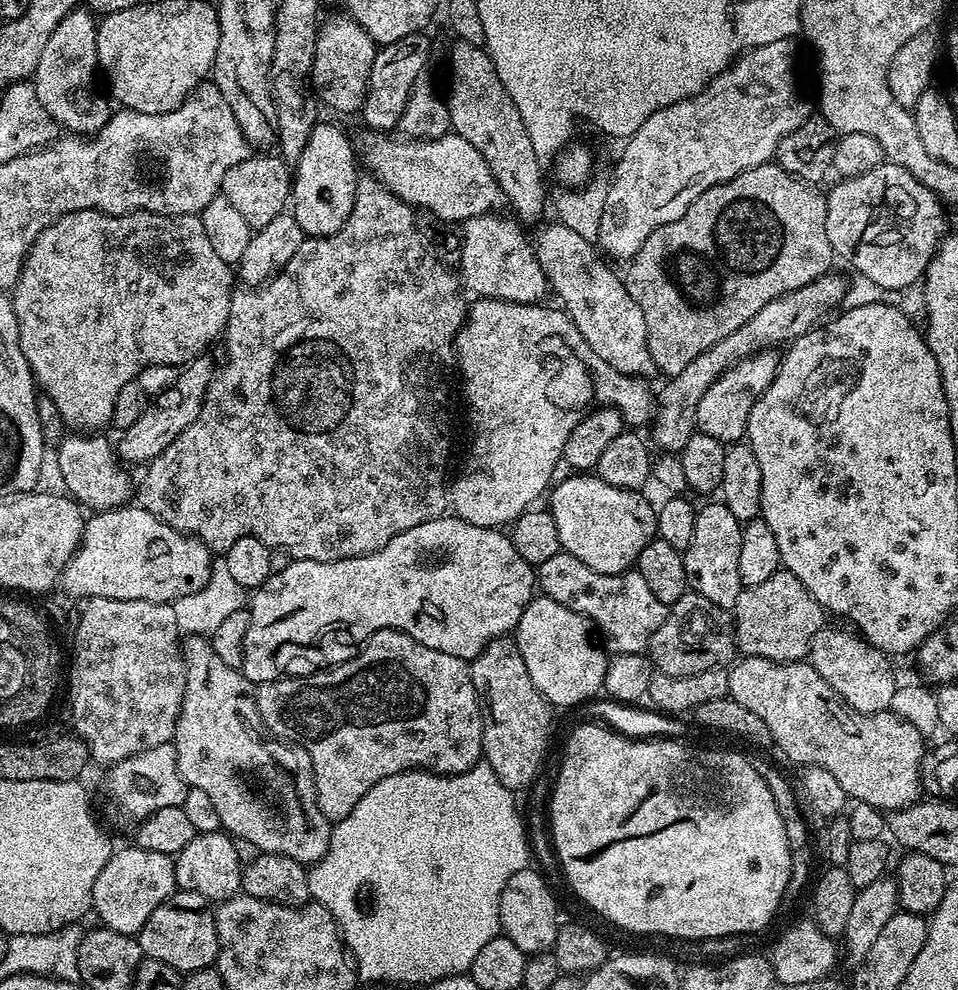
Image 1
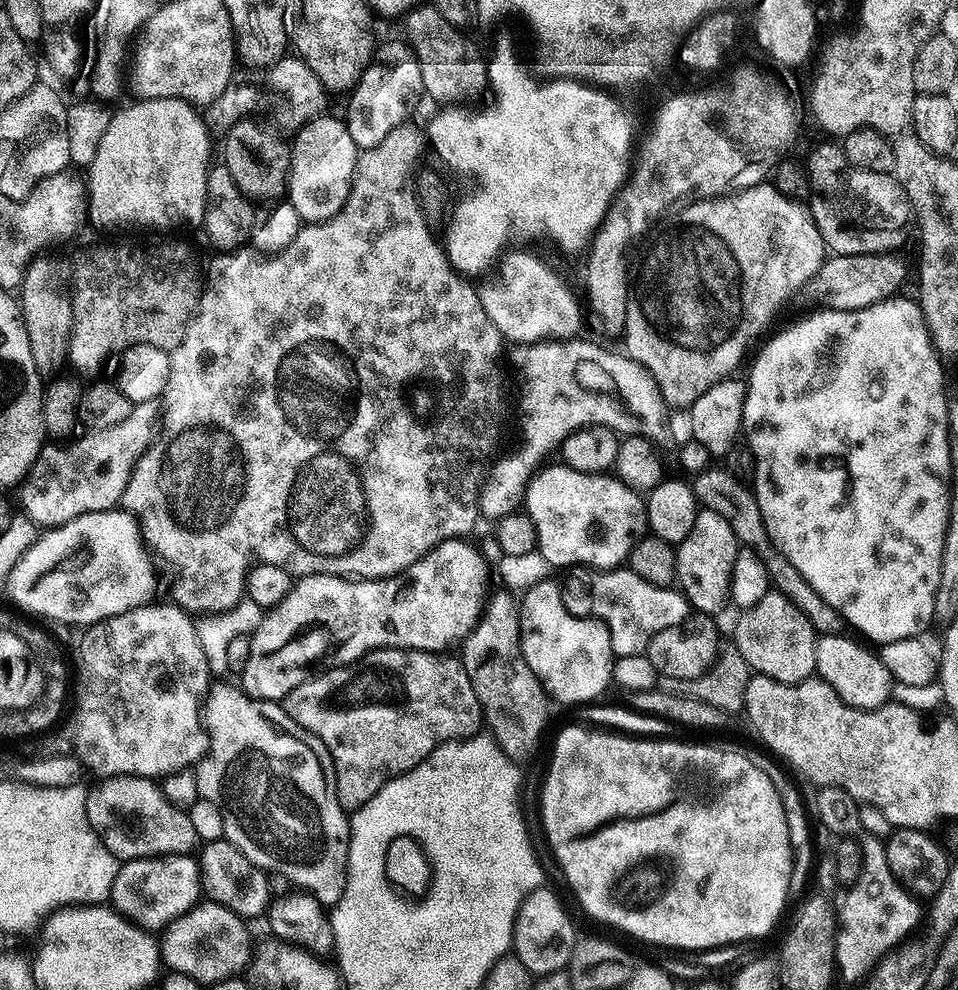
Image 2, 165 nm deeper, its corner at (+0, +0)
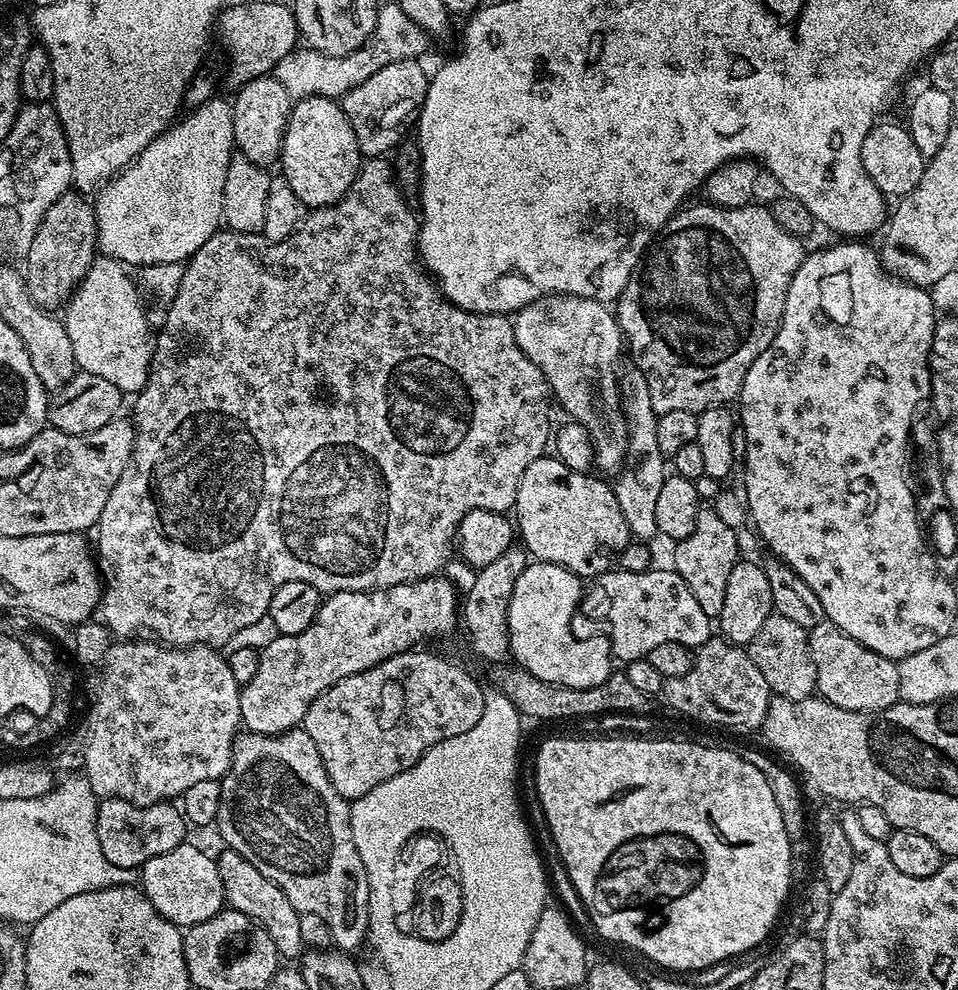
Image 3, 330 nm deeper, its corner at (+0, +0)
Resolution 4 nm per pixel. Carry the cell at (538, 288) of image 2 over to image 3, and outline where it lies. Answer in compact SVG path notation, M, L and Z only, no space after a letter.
M557 294L555 296L549 296L547 298L541 298L536 300L532 304L527 304L525 308L521 308L519 312L515 313L514 323L512 329L516 335L516 341L518 346L526 354L526 358L530 358L530 362L534 362L534 366L538 366L538 370L542 370L542 374L546 378L548 387L550 389L551 395L569 412L571 419L575 423L583 426L585 430L590 434L594 448L594 464L598 469L601 468L604 472L616 472L619 473L621 469L625 467L626 464L626 453L628 451L628 423L624 417L624 410L622 407L622 384L618 379L618 372L616 376L616 359L620 356L620 344L622 348L622 333L617 320L617 317L613 315L611 311L608 312L603 303L598 300L587 300L581 296L569 296L567 294Z

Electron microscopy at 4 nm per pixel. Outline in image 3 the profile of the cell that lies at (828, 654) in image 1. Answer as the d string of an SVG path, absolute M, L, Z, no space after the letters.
M827 622L811 628L808 641L816 667L816 692L823 699L855 712L884 712L900 700L897 661L862 646L862 642L854 642L854 638Z

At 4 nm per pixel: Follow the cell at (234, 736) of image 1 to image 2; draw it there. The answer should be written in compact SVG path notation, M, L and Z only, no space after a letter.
M213 683L210 693L202 705L202 719L204 727L208 730L208 753L194 768L198 790L200 791L199 799L201 801L209 800L220 811L220 824L224 827L224 832L222 832L223 839L228 840L238 850L242 850L242 854L246 854L246 858L250 858L250 862L254 866L264 869L265 872L273 877L281 876L282 879L296 884L292 886L309 893L319 904L334 906L344 897L344 887L348 881L348 843L350 842L350 830L352 829L349 813L338 802L335 783L330 782L329 777L328 780L324 777L326 764L322 756L322 761L320 761L319 754L303 740L303 738L305 739L304 728L297 724L292 724L290 730L296 736L291 736L288 732L279 732L272 724L287 725L289 723L289 718L284 713L283 707L279 703L270 700L252 700L244 693L243 688L235 683L232 684Z

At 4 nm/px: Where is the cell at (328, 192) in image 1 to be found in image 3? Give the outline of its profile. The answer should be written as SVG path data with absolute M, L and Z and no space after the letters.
M315 96L293 103L292 114L288 118L288 128L284 132L284 150L280 153L279 163L284 164L282 179L290 186L290 190L294 190L294 194L298 194L305 209L327 208L328 205L344 199L344 195L356 181L356 173L362 167L362 157L356 135L346 118L344 109L333 97Z

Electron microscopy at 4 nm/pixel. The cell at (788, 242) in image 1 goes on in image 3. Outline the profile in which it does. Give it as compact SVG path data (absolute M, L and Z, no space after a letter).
M699 202L691 208L685 207L676 213L663 232L656 237L648 246L648 251L640 257L640 263L637 264L632 272L632 277L626 282L622 290L620 299L615 305L614 312L618 317L618 323L623 336L632 347L632 356L635 367L639 368L641 374L646 378L646 386L650 390L650 402L652 409L657 416L670 414L670 410L690 410L697 414L705 412L708 408L719 408L728 406L739 397L742 390L742 382L754 366L754 358L774 342L776 332L780 328L780 319L784 317L784 303L790 290L790 282L794 278L796 271L802 266L806 249L805 241L801 237L790 234L778 226L778 222L772 216L767 207L759 208L756 202L753 202L742 208L718 208L714 204Z

